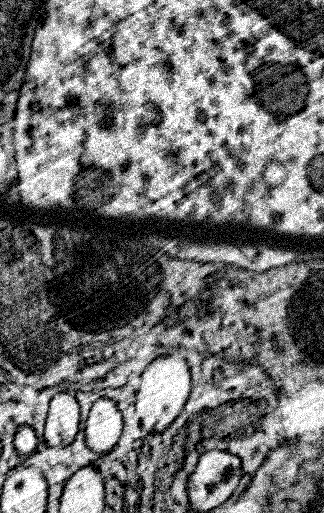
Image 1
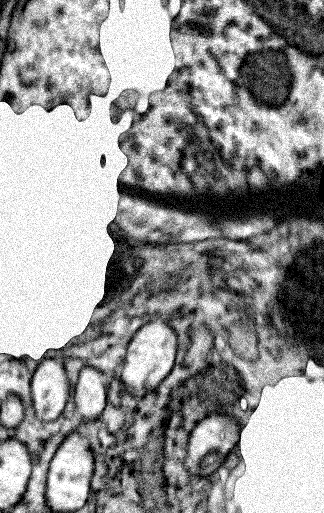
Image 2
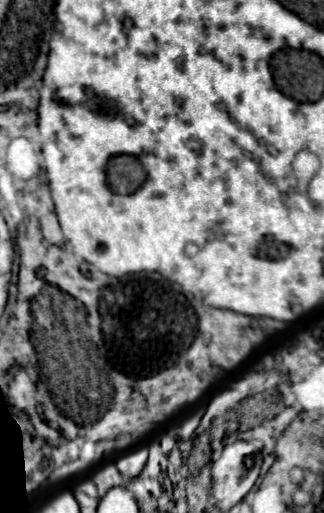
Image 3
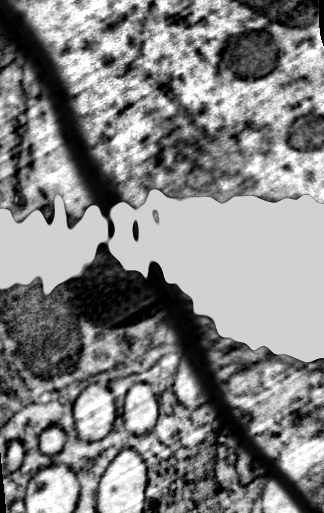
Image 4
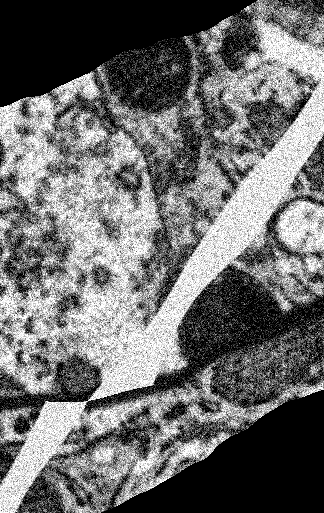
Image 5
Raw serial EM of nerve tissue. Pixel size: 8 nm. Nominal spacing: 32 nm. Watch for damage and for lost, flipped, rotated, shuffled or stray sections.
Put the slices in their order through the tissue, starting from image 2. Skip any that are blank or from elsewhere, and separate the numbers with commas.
2, 4, 5, 1, 3

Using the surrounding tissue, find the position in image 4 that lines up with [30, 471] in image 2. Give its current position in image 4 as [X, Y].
[78, 488]

